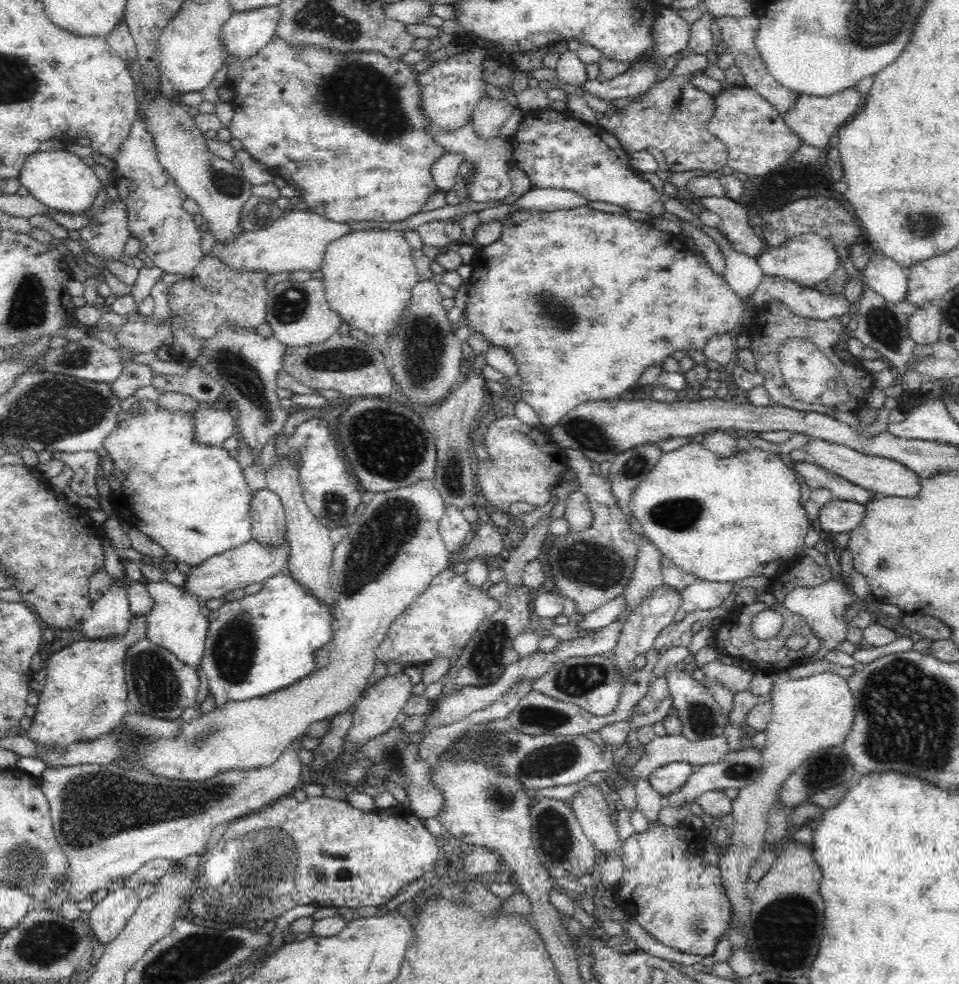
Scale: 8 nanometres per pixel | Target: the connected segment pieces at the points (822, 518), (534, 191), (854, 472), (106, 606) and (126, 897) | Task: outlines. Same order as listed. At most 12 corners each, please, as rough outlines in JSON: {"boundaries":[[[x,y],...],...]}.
{"boundaries":[[[833,498],[818,514],[822,529],[850,533],[866,506]],[[530,188],[514,210],[554,212],[586,207],[572,191]],[[808,438],[806,452],[876,495],[916,497],[904,464],[848,445]],[[111,583],[82,620],[82,638],[120,638],[133,617],[129,583]],[[135,891],[109,892],[89,912],[100,944],[112,942],[139,904]]]}

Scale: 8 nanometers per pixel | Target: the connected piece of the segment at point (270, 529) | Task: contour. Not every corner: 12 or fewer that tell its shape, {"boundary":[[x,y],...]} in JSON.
{"boundary":[[268,488],[252,496],[252,538],[288,538],[280,498]]}

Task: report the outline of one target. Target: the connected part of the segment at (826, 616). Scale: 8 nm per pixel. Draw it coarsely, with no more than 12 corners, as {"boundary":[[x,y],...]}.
{"boundary":[[851,580],[790,591],[783,605],[800,614],[822,650],[847,640],[844,612],[862,599]]}

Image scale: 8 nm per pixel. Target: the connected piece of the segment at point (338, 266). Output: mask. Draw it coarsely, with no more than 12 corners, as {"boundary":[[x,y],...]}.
{"boundary":[[394,230],[330,241],[332,312],[382,341],[419,281]]}

